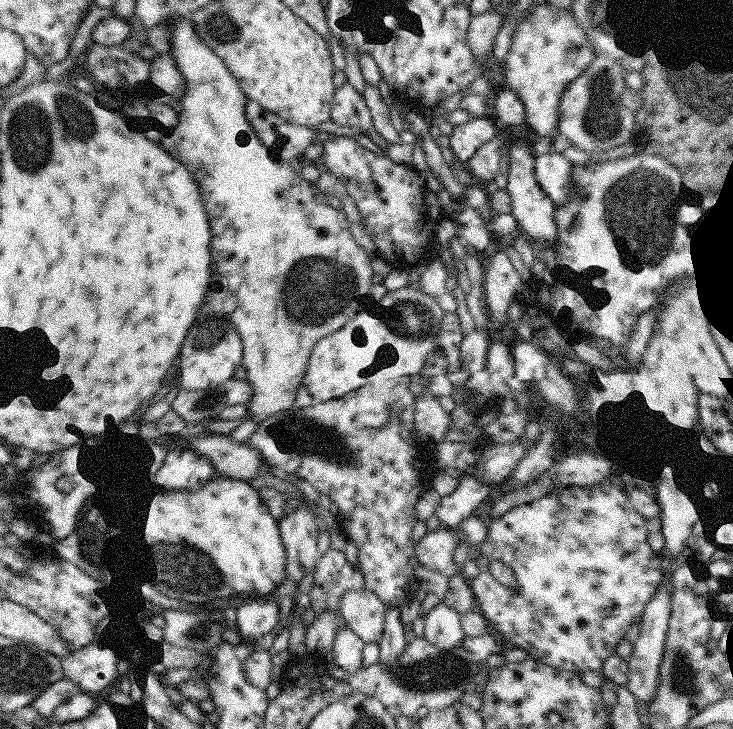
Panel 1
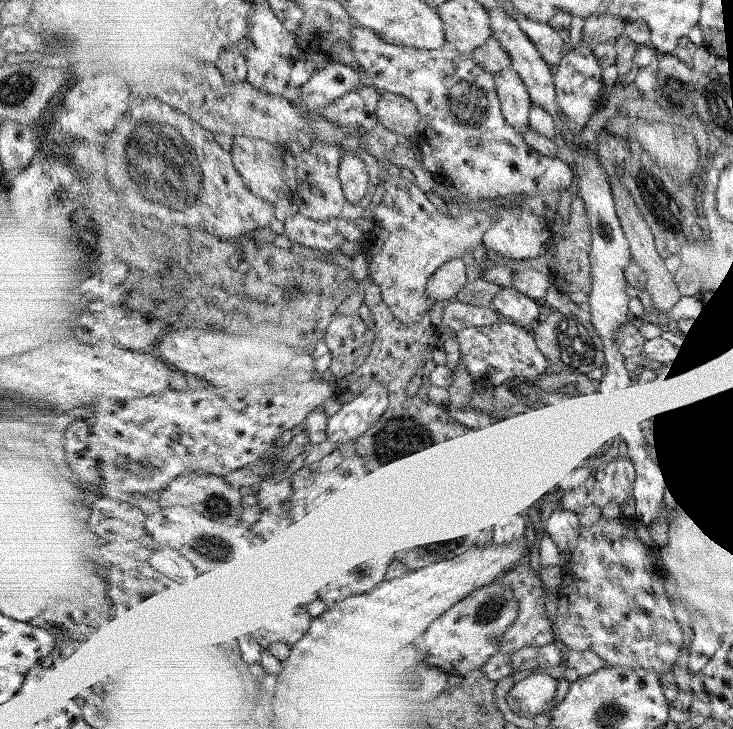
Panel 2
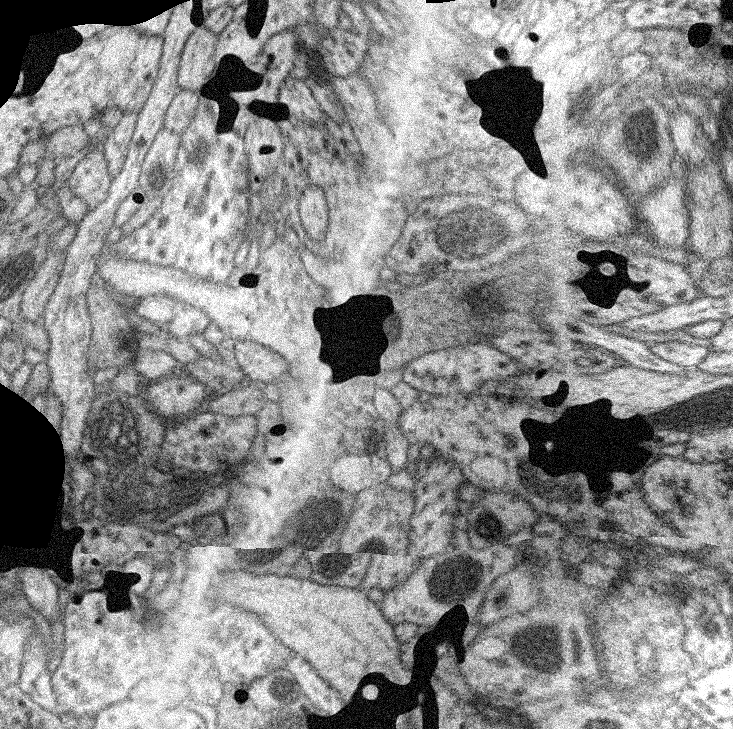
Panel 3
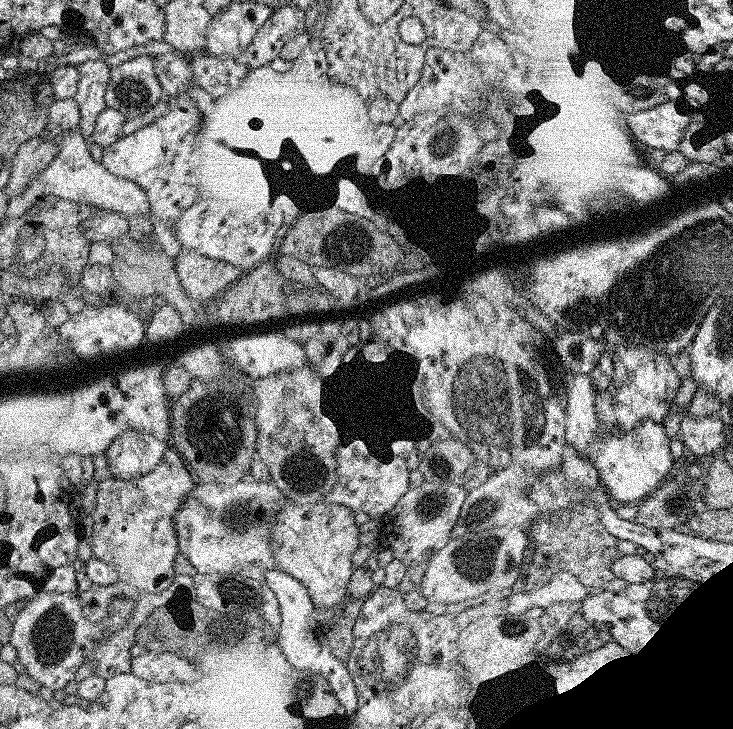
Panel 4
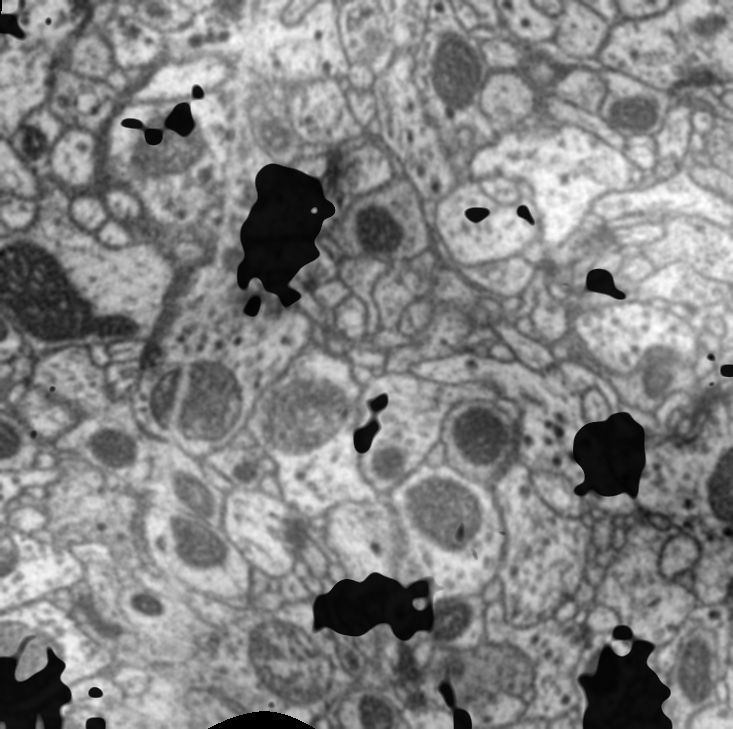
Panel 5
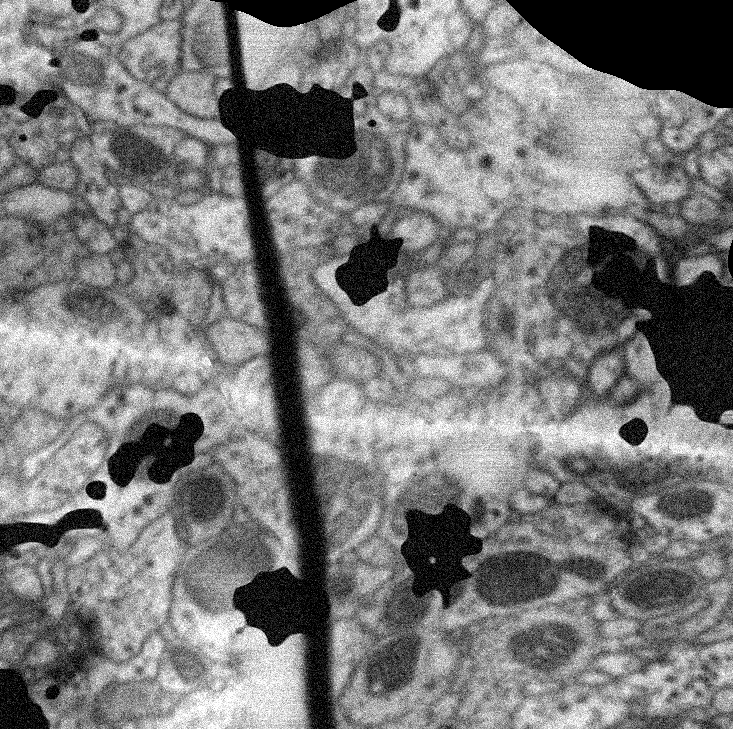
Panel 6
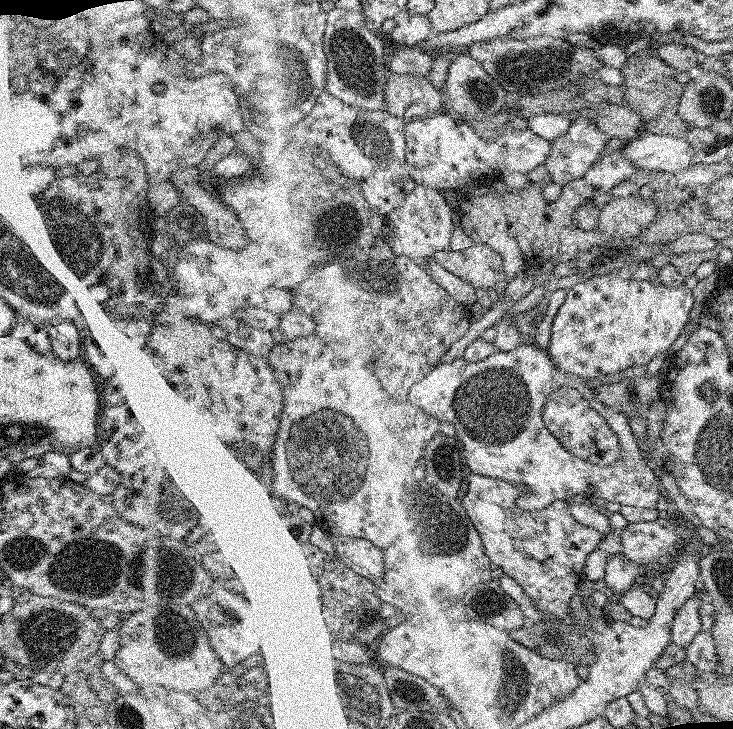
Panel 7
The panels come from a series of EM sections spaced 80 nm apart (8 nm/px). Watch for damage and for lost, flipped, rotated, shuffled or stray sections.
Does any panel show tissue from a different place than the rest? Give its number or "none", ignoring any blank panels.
1

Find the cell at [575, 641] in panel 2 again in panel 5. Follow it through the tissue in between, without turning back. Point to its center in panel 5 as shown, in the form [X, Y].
[654, 608]

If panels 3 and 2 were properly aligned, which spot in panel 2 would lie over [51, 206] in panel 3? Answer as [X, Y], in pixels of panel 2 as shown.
[615, 99]

